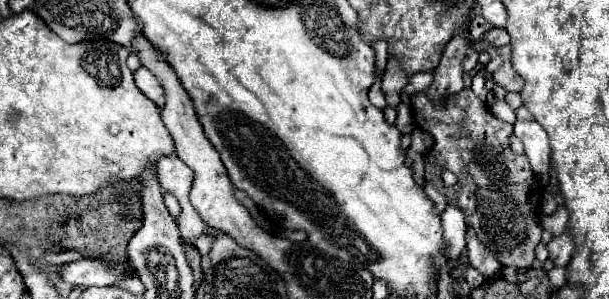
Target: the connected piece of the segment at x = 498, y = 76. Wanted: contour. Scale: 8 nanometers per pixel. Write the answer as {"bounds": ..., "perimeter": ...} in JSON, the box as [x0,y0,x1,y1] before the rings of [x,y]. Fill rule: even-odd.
{"bounds":[493,45,523,91],"perimeter":[[[505,45],[505,47],[499,49],[499,53],[501,53],[503,63],[501,63],[501,67],[493,73],[493,81],[495,81],[497,85],[501,85],[505,91],[521,91],[521,89],[523,89],[523,79],[515,73],[515,69],[513,69],[513,65],[511,65],[511,47]]]}

